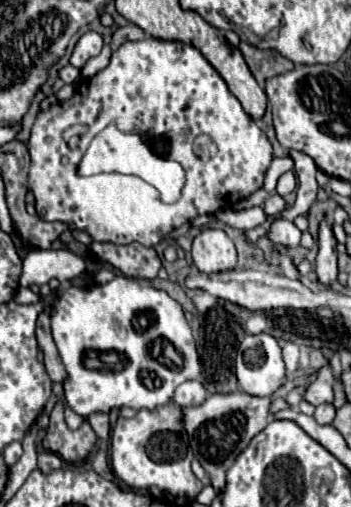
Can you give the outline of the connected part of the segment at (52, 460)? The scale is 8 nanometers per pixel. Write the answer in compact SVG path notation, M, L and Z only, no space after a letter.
M43 451L39 455L39 469L43 473L49 473L49 471L55 471L55 469L61 469L63 465L63 459L57 455L57 453L51 453L51 451Z

